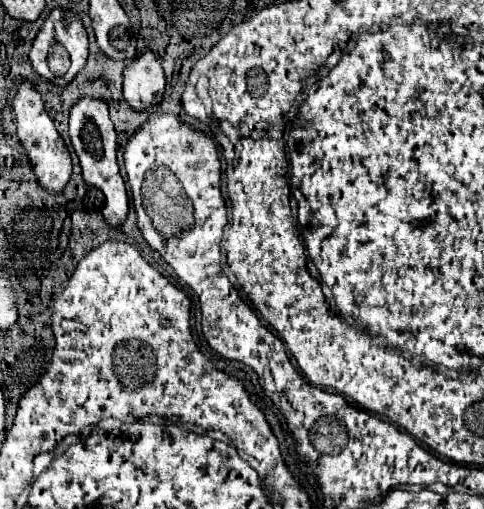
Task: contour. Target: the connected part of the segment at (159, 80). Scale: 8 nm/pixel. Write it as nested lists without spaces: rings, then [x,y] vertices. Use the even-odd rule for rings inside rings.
[[[146,50],[124,70],[124,100],[134,110],[146,110],[164,98],[166,78],[156,56]]]

